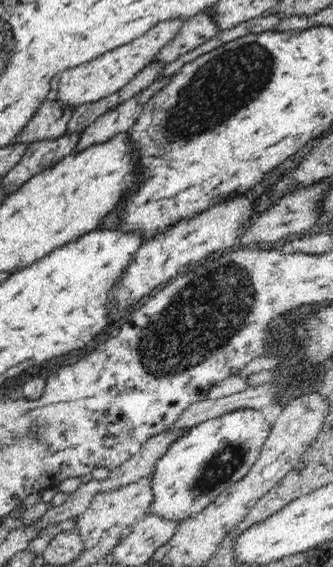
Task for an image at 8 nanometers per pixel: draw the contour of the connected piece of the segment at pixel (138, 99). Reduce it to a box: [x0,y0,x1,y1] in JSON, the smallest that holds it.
[74,78,171,154]

